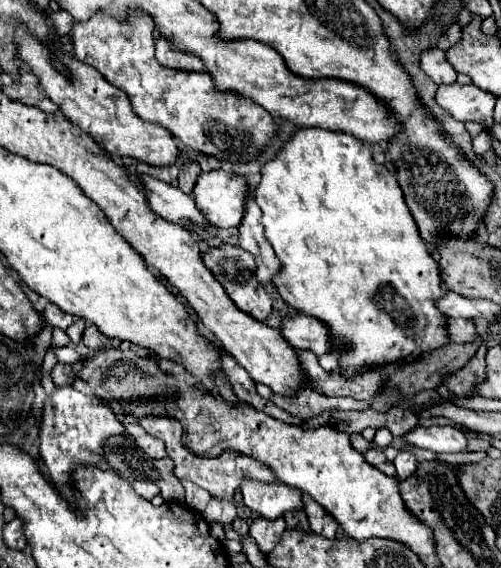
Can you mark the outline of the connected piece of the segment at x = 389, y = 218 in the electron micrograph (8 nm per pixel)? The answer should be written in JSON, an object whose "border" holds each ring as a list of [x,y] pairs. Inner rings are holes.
{"border":[[[317,127],[299,129],[293,135],[293,139],[289,143],[285,143],[285,147],[277,153],[277,157],[271,159],[269,163],[265,163],[261,173],[263,173],[263,179],[255,189],[255,201],[259,203],[259,207],[263,211],[261,225],[265,227],[265,239],[271,243],[271,247],[275,249],[275,255],[281,263],[279,273],[273,277],[273,285],[277,287],[277,293],[289,307],[293,307],[305,315],[311,315],[329,327],[333,355],[337,355],[337,361],[339,361],[337,371],[343,377],[351,379],[353,375],[361,375],[377,365],[381,367],[381,365],[409,363],[413,359],[421,359],[425,353],[433,353],[433,351],[449,345],[447,315],[441,315],[441,311],[435,307],[435,301],[447,293],[441,283],[439,263],[429,253],[427,243],[423,243],[419,229],[415,227],[415,221],[413,221],[411,213],[407,211],[407,205],[405,205],[405,199],[403,199],[403,193],[399,189],[395,175],[389,173],[383,165],[377,165],[371,157],[371,151],[359,139],[355,139],[353,135],[347,135],[347,133],[327,131],[327,129],[317,129]]]}

